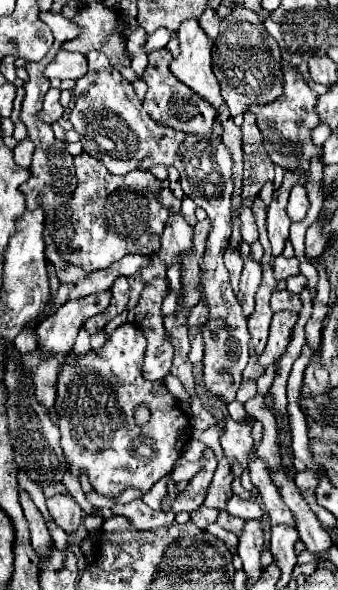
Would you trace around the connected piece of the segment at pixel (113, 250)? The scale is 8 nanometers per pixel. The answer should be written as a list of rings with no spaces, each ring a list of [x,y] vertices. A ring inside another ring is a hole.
[[[86,152],[74,158],[74,166],[78,178],[76,190],[72,192],[68,206],[58,210],[56,214],[58,228],[62,228],[64,224],[70,226],[66,228],[68,244],[62,244],[58,250],[60,258],[80,266],[86,272],[94,272],[108,268],[128,254],[156,254],[168,218],[168,210],[156,198],[160,182],[150,172],[142,170],[132,170],[124,176],[116,176]]]

